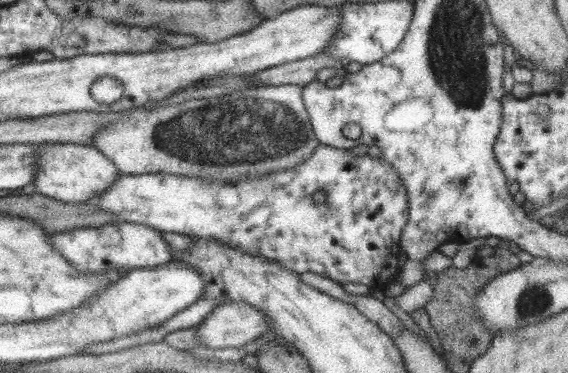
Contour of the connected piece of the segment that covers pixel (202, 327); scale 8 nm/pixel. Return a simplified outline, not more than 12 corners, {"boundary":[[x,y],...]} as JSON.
{"boundary":[[215,306],[195,327],[199,345],[241,347],[269,331],[265,312]]}

